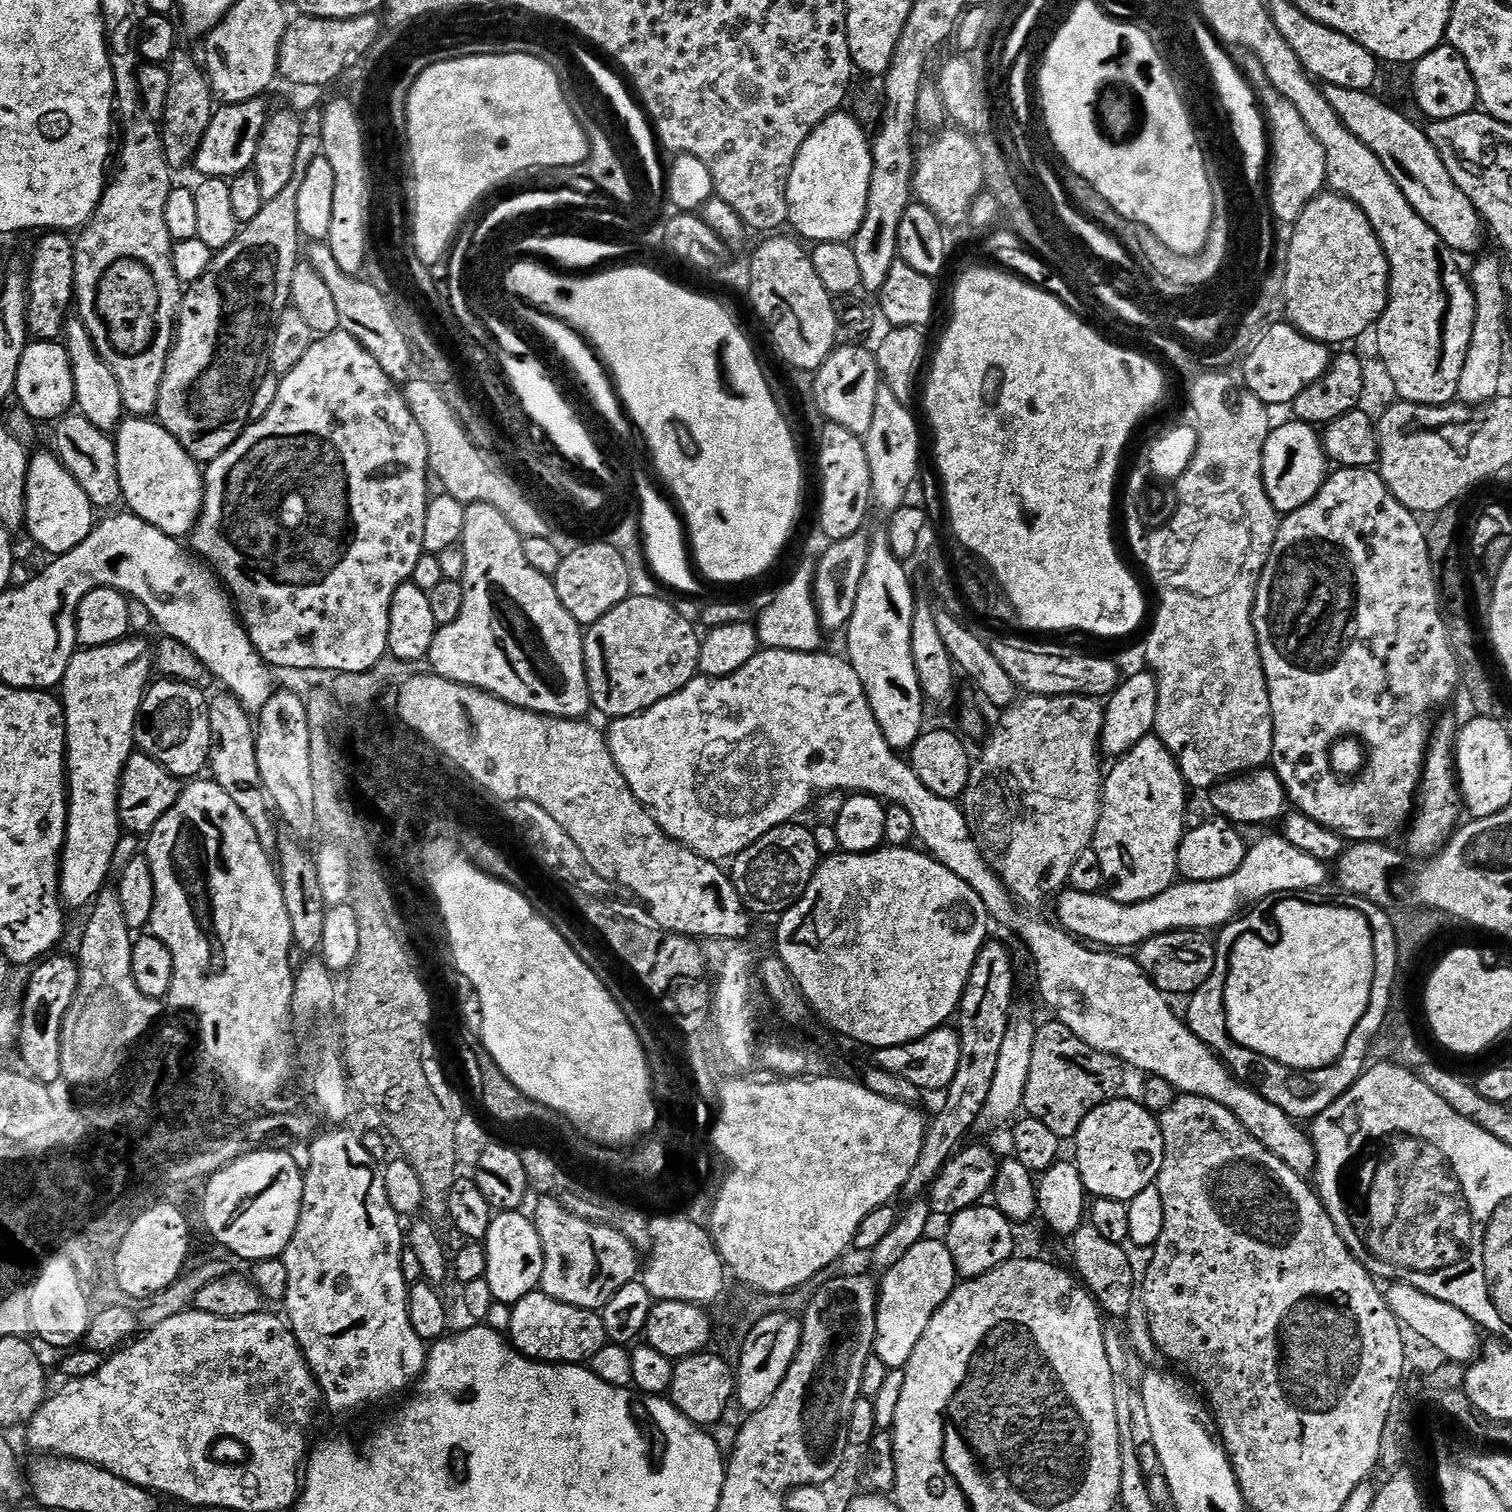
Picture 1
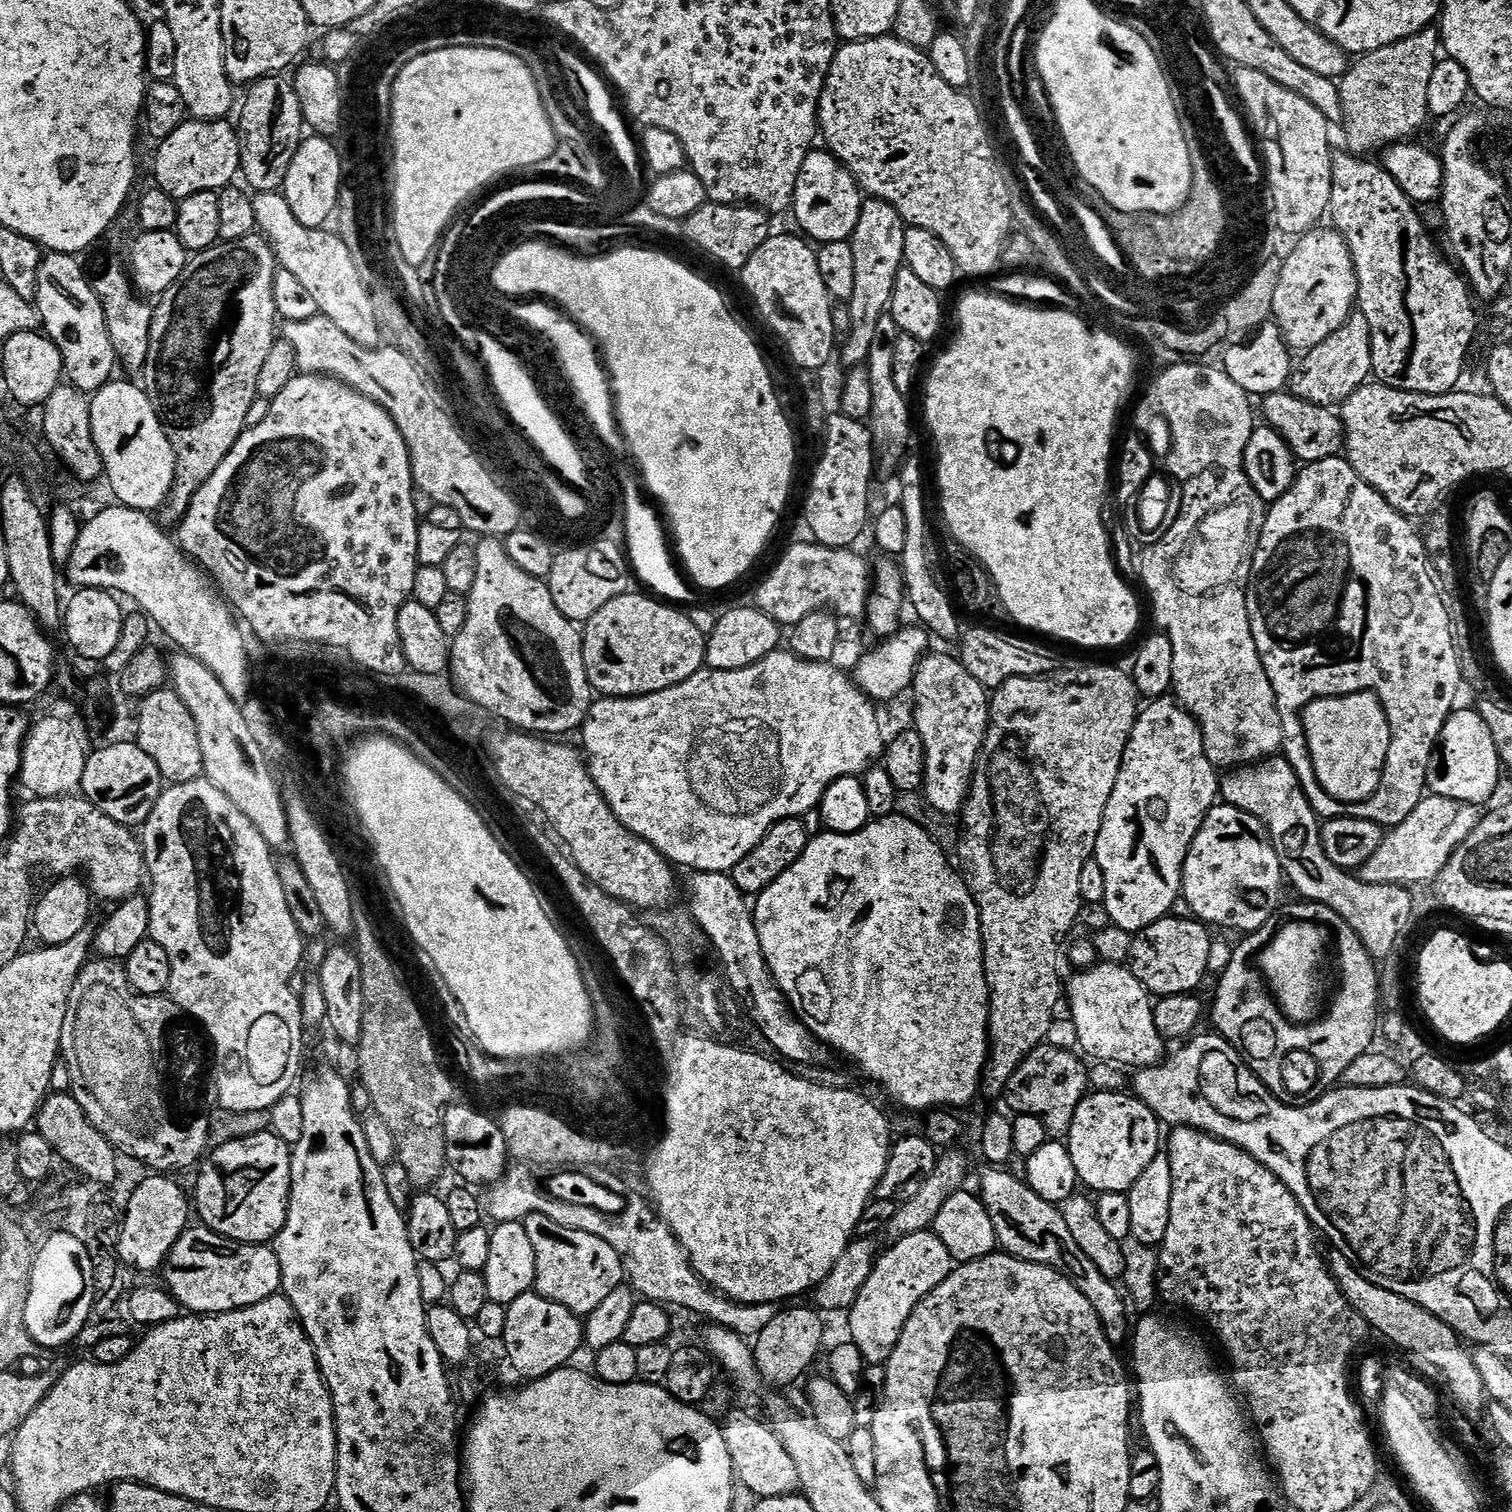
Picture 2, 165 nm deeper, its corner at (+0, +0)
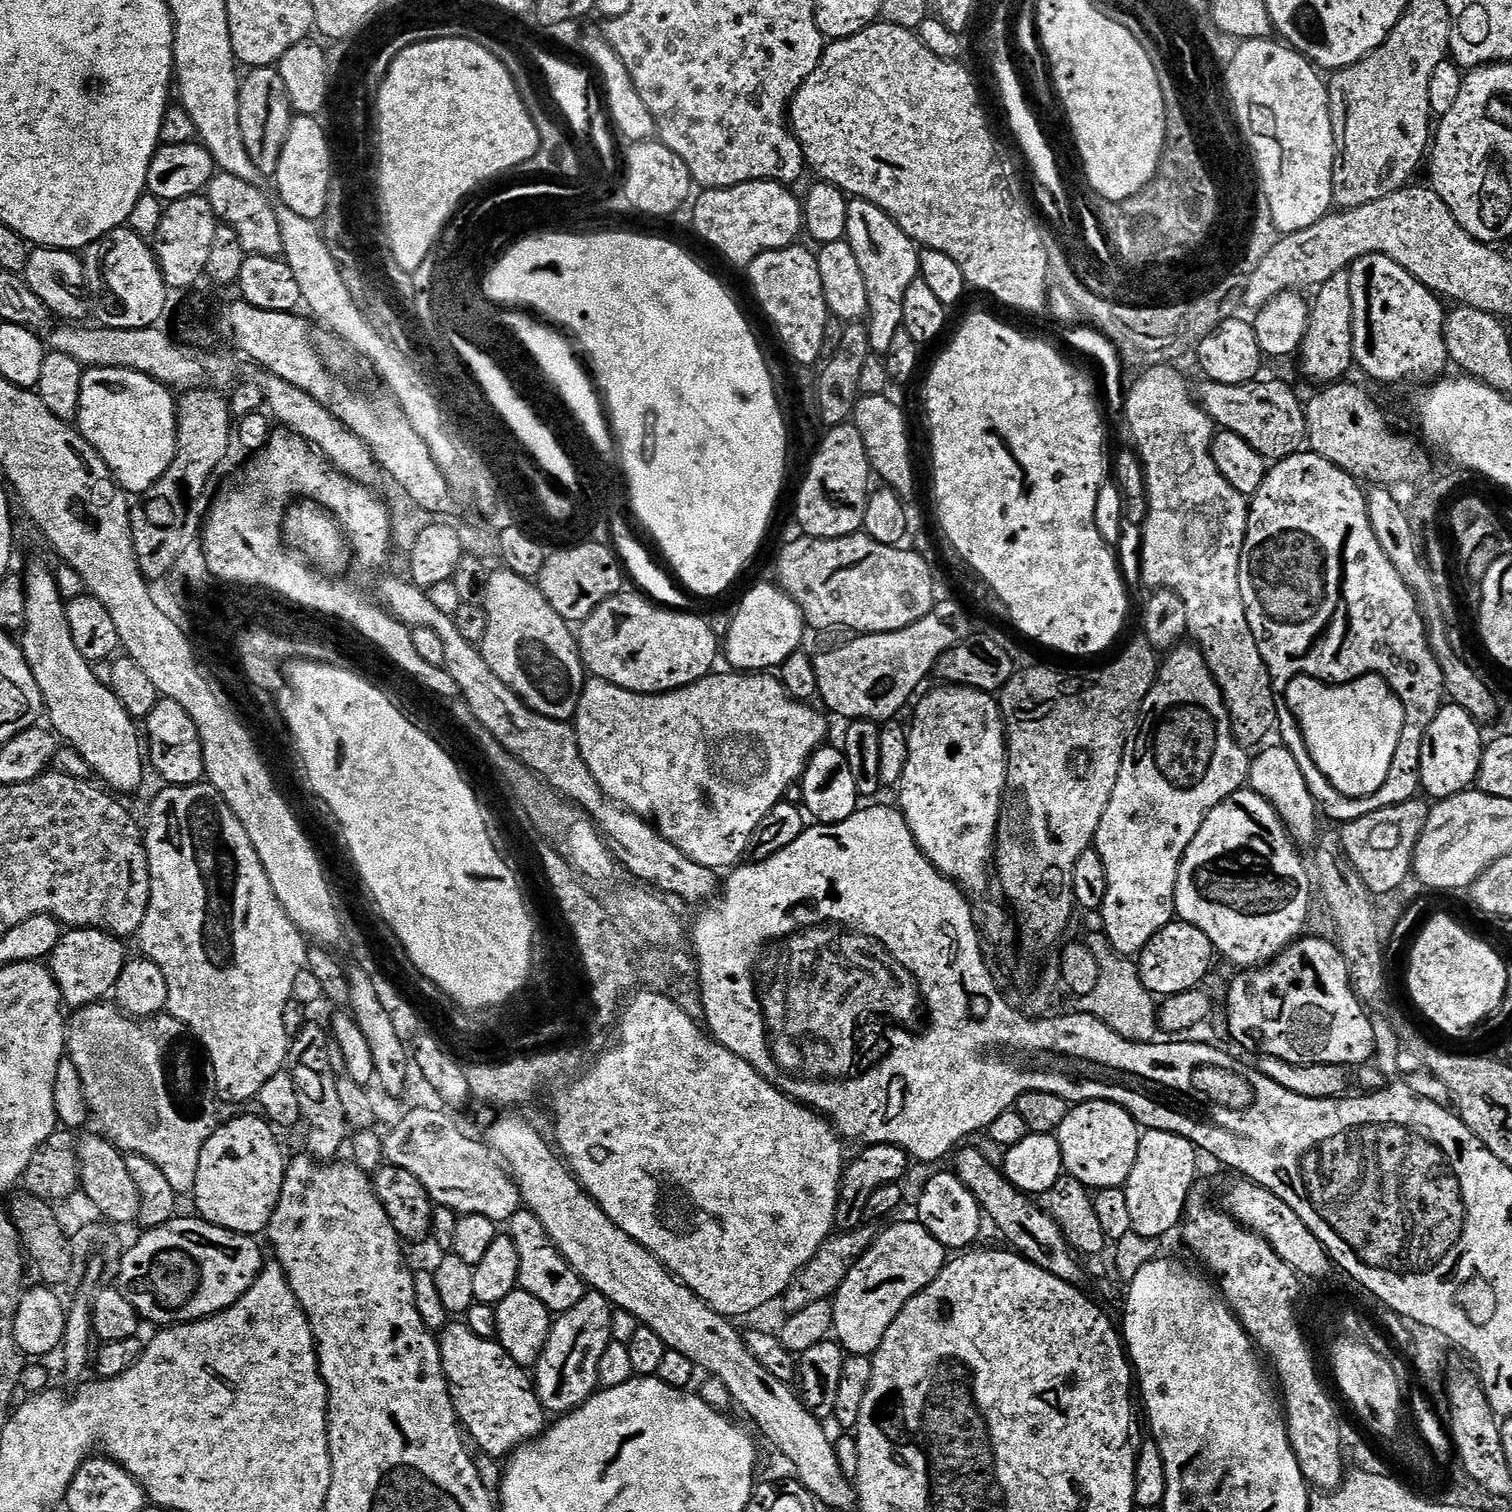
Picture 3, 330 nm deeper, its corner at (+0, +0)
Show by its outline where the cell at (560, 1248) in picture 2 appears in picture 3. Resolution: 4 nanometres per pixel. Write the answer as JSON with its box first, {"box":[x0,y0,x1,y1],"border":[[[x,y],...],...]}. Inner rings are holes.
{"box":[510,1210,586,1314],"border":[[[519,1210],[510,1221],[510,1235],[520,1258],[519,1287],[525,1292],[534,1294],[538,1302],[542,1302],[553,1314],[559,1314],[578,1306],[586,1295],[586,1285],[579,1274],[568,1265],[556,1245],[544,1233],[539,1220],[527,1210]]]}

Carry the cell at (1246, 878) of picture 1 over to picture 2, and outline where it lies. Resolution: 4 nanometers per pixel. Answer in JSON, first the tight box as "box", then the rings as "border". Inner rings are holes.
{"box":[1358,795,1482,885],"border":[[[1425,795],[1414,814],[1385,835],[1378,850],[1358,870],[1362,883],[1409,885],[1434,881],[1463,840],[1475,830],[1482,812],[1475,804],[1441,796]]]}

